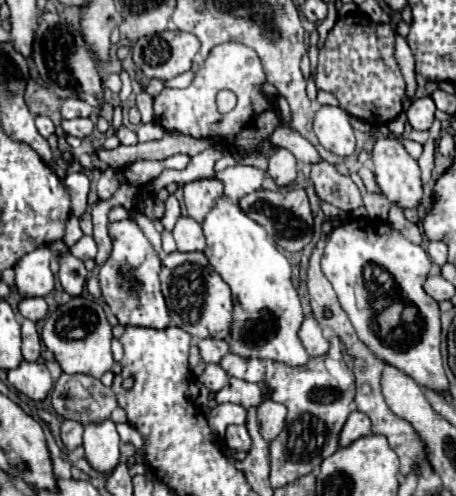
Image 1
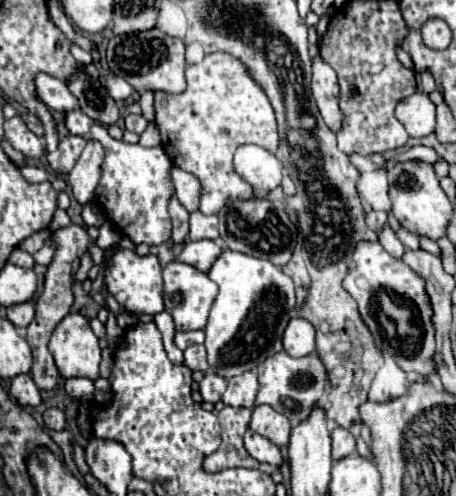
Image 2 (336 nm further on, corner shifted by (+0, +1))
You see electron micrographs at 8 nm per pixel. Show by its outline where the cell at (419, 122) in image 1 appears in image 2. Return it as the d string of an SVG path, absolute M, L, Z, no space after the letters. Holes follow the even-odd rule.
M413 93L403 99L395 111L397 119L405 125L411 137L427 137L435 129L435 105L425 93Z

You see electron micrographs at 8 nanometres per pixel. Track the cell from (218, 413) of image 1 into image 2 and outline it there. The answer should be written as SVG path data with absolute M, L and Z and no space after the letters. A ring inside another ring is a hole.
M247 429L245 433L245 449L249 451L251 457L255 457L257 461L267 461L271 465L281 465L281 453L279 453L279 447L273 445L267 437Z

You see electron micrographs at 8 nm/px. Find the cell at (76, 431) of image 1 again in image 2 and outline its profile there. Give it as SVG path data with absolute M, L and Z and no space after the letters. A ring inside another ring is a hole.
M47 409L45 413L43 413L43 421L45 421L45 425L49 427L49 429L53 429L53 431L63 431L63 429L67 429L67 417L65 417L65 413L61 411L61 409Z

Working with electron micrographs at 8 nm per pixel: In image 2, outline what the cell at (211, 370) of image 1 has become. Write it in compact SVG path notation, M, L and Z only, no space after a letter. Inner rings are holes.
M211 371L205 373L203 381L199 383L203 401L209 401L209 403L217 403L221 399L221 395L225 393L225 387L227 387L227 381L223 377L219 377L217 373L211 373Z

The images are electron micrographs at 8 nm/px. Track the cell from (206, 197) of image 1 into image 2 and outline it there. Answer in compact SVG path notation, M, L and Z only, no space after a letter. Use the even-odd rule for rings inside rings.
M193 211L193 213L191 213L191 219L189 219L189 225L191 225L189 239L191 239L191 241L217 239L217 237L219 237L217 223L219 223L217 215L205 215L205 213L201 213L201 211Z

